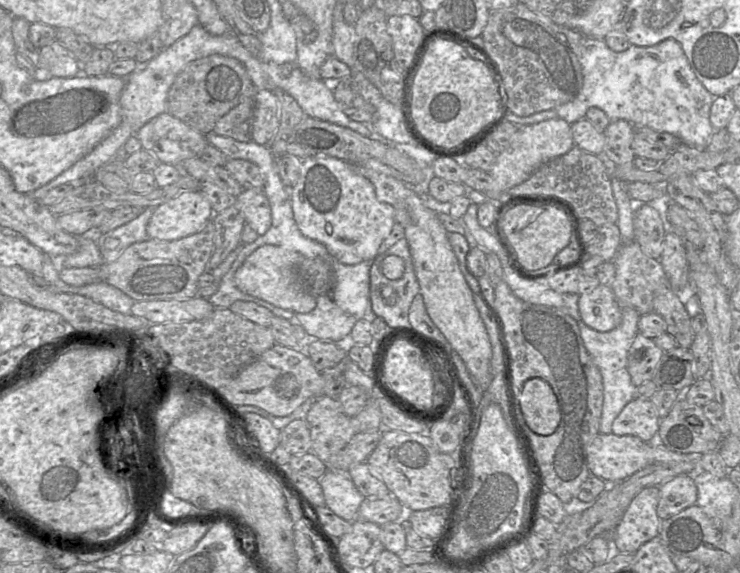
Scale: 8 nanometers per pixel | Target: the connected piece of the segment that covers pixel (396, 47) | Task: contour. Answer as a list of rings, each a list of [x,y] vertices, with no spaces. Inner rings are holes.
[[[409,15],[387,17],[386,27],[393,47],[393,59],[389,67],[394,72],[406,75],[411,71],[428,35],[418,19]]]

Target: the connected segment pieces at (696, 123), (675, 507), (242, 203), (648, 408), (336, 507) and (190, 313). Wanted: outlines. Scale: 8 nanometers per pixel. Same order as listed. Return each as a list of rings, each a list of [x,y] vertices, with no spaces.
[[[583,37],[578,47],[578,59],[583,87],[576,99],[554,110],[530,116],[521,117],[509,111],[506,122],[526,126],[559,117],[573,124],[584,119],[589,108],[597,107],[605,112],[610,121],[626,120],[637,127],[672,134],[684,145],[706,148],[714,132],[709,115],[716,97],[697,79],[677,41],[667,39],[649,47],[631,45],[626,51],[615,52],[604,40]]]
[[[688,475],[676,476],[659,486],[660,498],[657,515],[661,520],[670,518],[696,504],[697,487]]]
[[[244,189],[235,199],[234,204],[239,209],[252,229],[259,235],[264,235],[271,227],[271,208],[262,190]]]
[[[635,398],[615,418],[611,433],[618,436],[636,436],[644,442],[654,442],[660,420],[651,400]]]
[[[327,470],[319,479],[325,506],[346,521],[357,520],[358,509],[364,500],[347,473]]]
[[[201,297],[186,300],[158,300],[135,302],[131,314],[147,319],[157,325],[162,323],[183,323],[208,317],[215,307]]]

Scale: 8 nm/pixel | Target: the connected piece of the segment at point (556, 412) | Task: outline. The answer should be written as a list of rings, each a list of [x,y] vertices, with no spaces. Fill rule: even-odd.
[[[540,378],[527,380],[519,395],[519,408],[527,427],[535,434],[548,436],[557,429],[561,413],[549,384]]]

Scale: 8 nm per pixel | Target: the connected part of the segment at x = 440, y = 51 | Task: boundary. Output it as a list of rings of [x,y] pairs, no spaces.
[[[436,39],[428,47],[412,84],[411,115],[418,131],[430,142],[447,149],[461,149],[486,135],[500,113],[499,89],[489,63],[473,57],[464,47]]]

